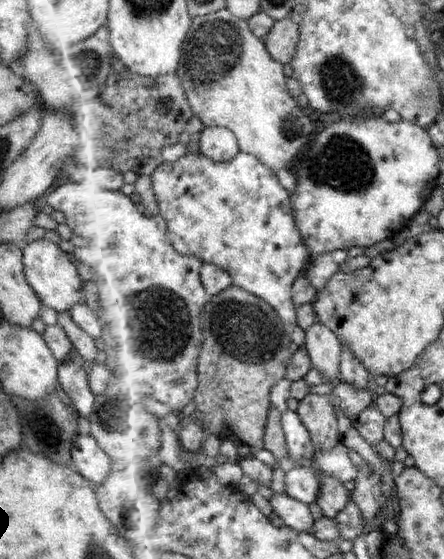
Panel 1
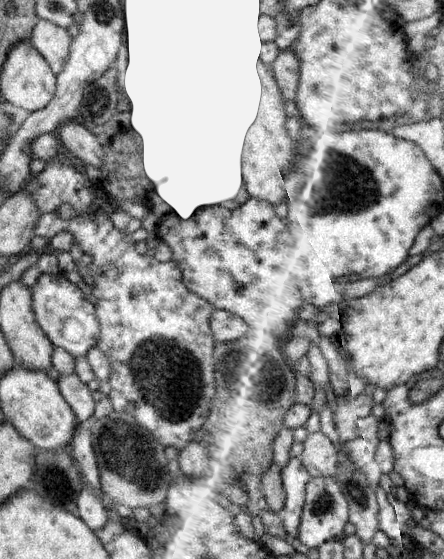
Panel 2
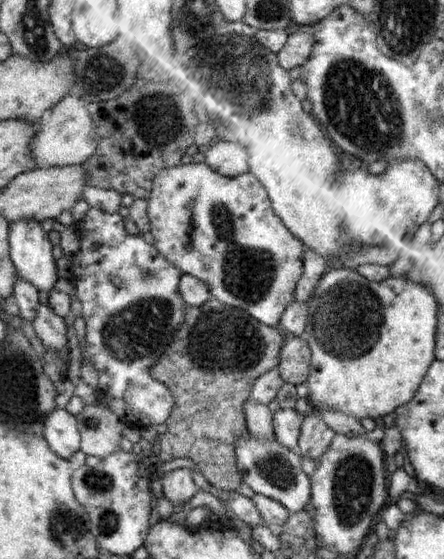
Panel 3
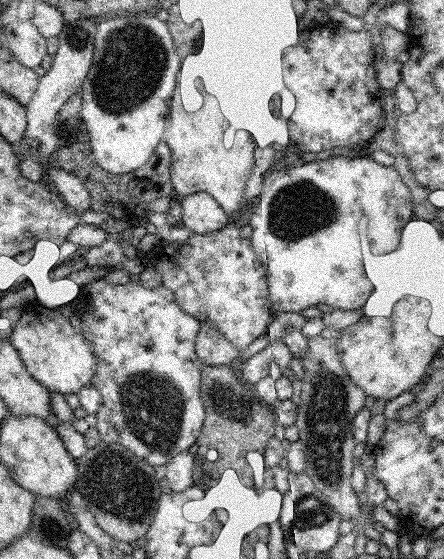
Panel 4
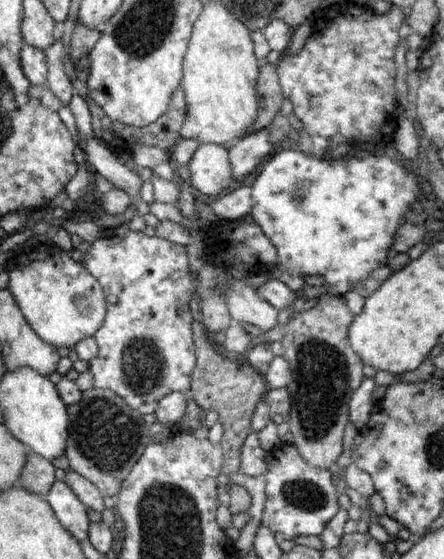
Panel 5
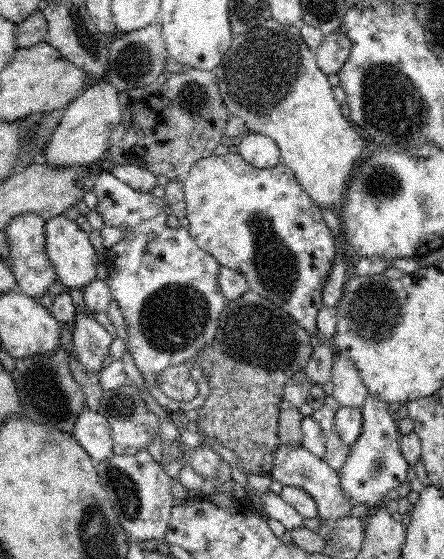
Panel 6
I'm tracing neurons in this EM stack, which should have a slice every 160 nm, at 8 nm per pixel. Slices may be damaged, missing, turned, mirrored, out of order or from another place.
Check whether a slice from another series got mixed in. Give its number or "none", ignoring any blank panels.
none

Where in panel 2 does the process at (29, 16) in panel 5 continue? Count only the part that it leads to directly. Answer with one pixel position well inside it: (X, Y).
(53, 43)

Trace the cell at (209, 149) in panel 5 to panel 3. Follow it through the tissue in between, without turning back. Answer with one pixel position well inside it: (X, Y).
(226, 158)

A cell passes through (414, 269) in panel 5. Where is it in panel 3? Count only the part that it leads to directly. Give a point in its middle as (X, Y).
(372, 344)

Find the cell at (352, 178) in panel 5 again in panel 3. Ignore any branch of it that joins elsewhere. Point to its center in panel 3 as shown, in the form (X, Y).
(381, 211)

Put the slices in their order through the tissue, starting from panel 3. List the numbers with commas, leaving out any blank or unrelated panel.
3, 6, 1, 2, 4, 5

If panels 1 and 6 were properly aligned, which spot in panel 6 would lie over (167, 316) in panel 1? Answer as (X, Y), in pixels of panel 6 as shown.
(186, 319)

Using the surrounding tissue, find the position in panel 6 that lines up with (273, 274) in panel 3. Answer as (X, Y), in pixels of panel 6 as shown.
(306, 268)

